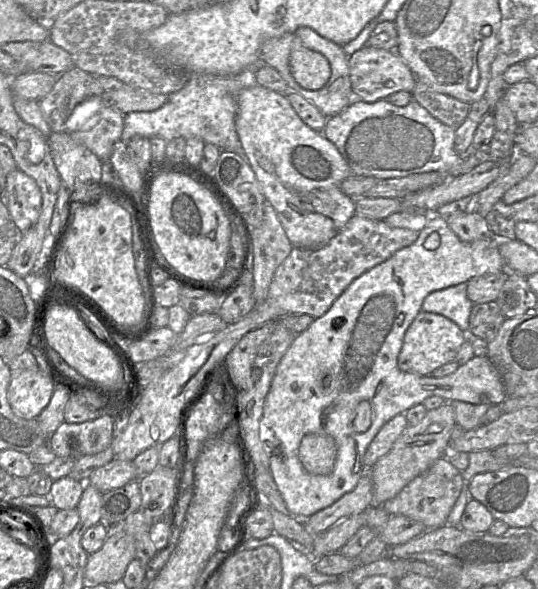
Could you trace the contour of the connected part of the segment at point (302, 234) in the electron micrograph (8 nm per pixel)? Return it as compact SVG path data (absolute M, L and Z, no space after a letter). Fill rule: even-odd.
M260 85L244 89L237 95L237 116L235 124L240 143L243 147L243 155L245 156L245 159L249 163L257 181L260 184L265 200L268 201L275 209L278 219L292 246L316 249L326 245L355 214L354 199L344 194L340 189L341 182L347 177L352 176L352 173L349 166L338 152L334 144L327 140L322 133L315 132L306 124L304 124L304 122L299 118L299 116L292 108L289 100L285 97L285 95L269 90Z

